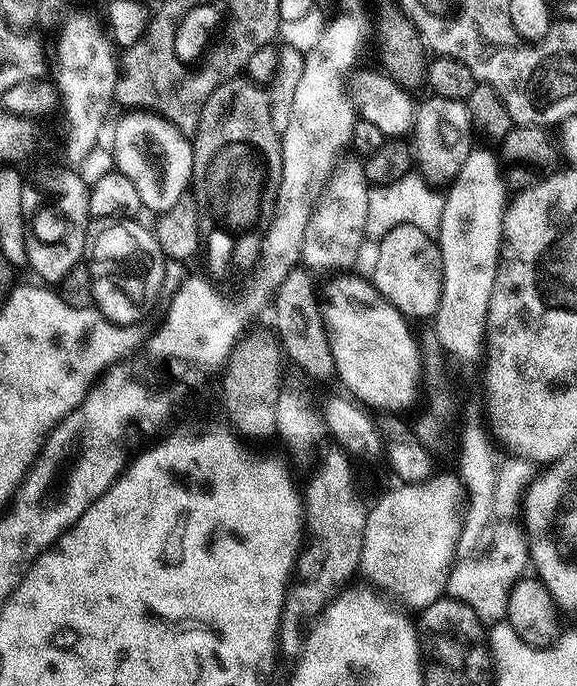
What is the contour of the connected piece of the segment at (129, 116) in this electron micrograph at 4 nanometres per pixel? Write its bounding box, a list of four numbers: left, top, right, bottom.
[112,110,192,214]

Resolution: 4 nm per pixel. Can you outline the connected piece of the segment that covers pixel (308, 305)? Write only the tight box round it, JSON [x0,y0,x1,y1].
[270,266,336,376]

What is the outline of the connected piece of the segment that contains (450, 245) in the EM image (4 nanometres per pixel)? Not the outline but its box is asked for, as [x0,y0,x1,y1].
[434,146,510,360]

